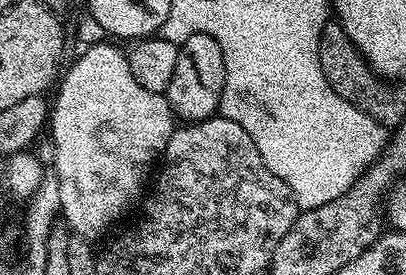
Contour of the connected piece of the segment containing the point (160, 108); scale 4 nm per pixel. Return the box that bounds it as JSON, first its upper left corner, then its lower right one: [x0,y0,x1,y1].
[48,40,176,240]

